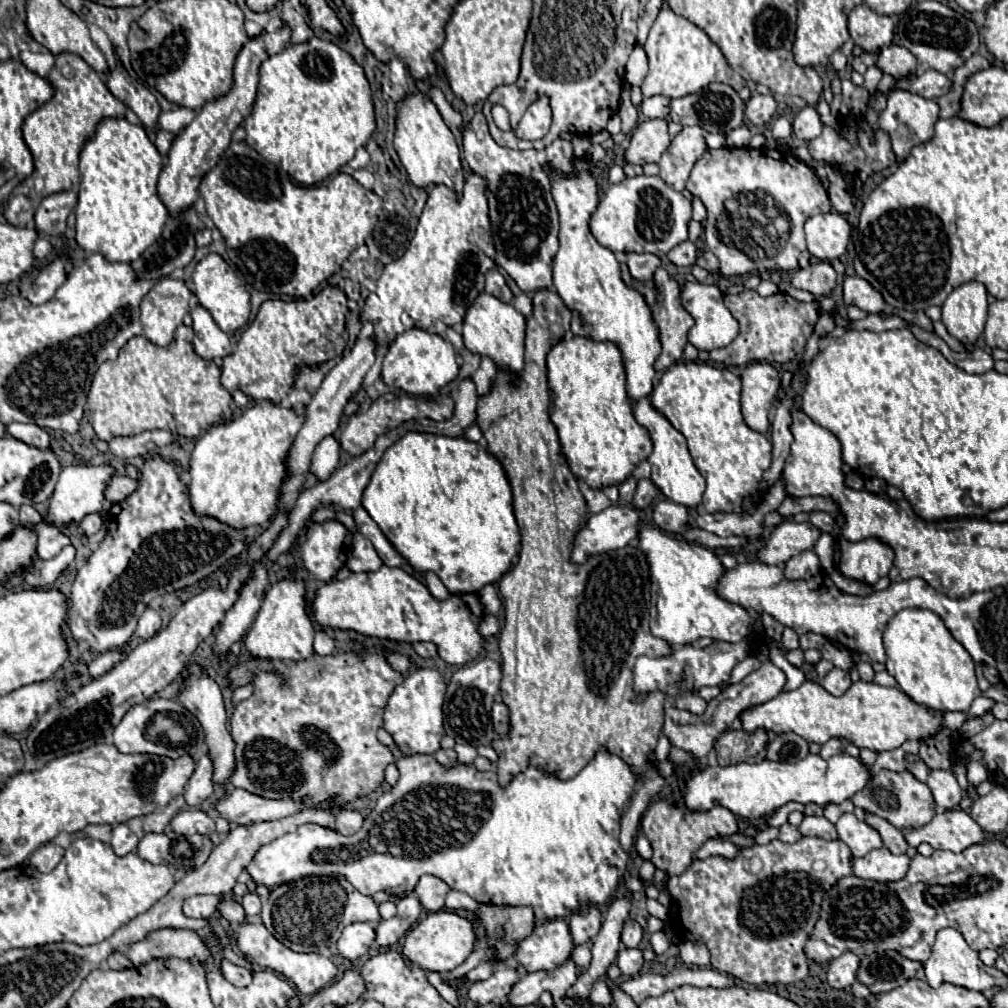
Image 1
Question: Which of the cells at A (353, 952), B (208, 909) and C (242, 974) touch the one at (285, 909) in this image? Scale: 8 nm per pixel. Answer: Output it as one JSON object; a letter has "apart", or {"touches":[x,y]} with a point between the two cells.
{"A":{"touches":[350,924]},"B":"apart","C":"apart"}

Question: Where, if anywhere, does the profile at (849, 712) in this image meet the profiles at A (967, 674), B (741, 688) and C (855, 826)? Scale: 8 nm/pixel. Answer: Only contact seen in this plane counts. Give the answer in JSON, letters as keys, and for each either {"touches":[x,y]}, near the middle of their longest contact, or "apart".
{"A":{"touches":[918,702]},"B":{"touches":[760,703]},"C":"apart"}

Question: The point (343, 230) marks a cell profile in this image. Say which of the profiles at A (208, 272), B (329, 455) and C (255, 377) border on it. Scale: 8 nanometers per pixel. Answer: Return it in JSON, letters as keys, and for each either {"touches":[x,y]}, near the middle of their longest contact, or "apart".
{"A":{"touches":[242,279]},"B":"apart","C":{"touches":[304,297]}}

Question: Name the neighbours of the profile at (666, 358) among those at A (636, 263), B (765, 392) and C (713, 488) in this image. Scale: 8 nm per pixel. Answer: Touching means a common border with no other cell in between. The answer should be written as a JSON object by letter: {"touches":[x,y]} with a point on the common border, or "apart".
{"A":{"touches":[655,270]},"B":"apart","C":{"touches":[670,366]}}

